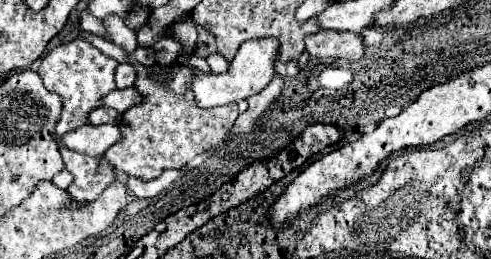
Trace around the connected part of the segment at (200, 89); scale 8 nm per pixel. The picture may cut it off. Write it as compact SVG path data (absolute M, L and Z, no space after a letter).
M274 37L268 39L256 39L256 41L244 41L244 45L240 45L236 57L230 61L230 67L226 73L220 75L206 75L196 71L196 79L192 83L192 91L196 97L196 103L200 107L218 107L218 105L226 105L232 101L240 101L240 99L248 99L254 93L260 93L270 81L272 77L278 73L276 71L276 63L278 63L278 55L280 55L280 43Z

